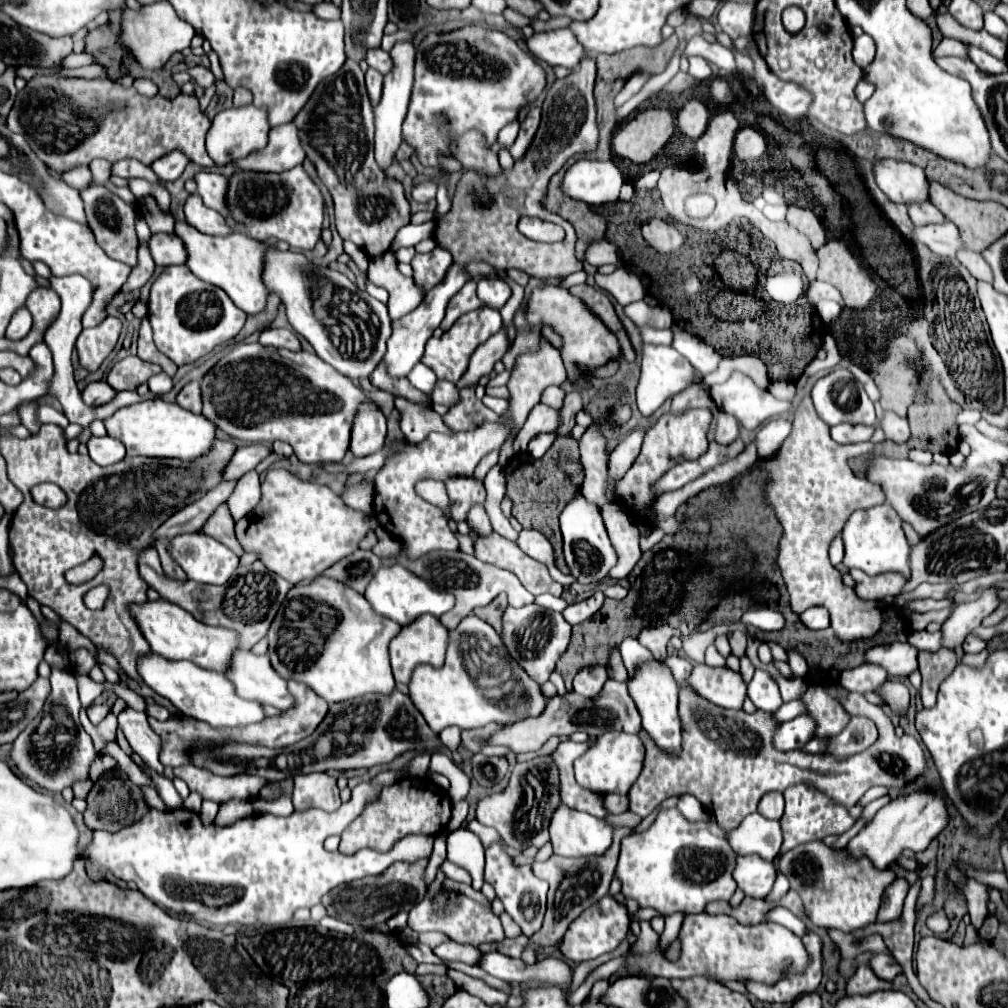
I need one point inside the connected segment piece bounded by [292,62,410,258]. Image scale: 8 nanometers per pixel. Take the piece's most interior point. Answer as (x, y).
(336, 126)

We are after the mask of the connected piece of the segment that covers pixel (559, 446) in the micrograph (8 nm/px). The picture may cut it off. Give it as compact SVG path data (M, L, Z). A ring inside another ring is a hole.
M556 438L554 446L548 450L550 454L546 454L540 460L534 460L530 454L514 454L506 466L504 466L504 476L506 476L506 494L512 500L512 514L514 518L522 524L522 526L530 526L534 530L542 530L546 534L546 538L552 542L554 546L554 556L556 556L556 564L558 568L568 574L568 566L562 554L562 534L560 526L558 526L558 516L566 504L572 500L574 492L581 487L584 480L584 469L580 474L566 478L564 474L558 474L558 470L554 470L556 460L554 456L562 454L562 452L578 452L576 442L572 442L572 438Z

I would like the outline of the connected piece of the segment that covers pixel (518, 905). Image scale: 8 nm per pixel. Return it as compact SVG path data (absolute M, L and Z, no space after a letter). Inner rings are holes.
M494 844L494 846L490 846L486 850L486 874L484 874L484 880L494 886L496 896L504 902L504 910L514 918L514 922L520 924L520 928L522 928L522 932L526 936L540 930L542 920L544 920L544 912L546 912L548 886L546 886L546 882L538 880L532 874L530 866L516 868L512 864L512 858L506 856L506 852L502 850L502 844Z

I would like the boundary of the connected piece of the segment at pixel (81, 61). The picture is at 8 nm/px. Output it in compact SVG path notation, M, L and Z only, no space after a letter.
M76 36L76 52L68 54L60 64L64 68L80 68L80 66L86 66L86 64L96 64L96 62L94 62L94 58L90 58L90 54L84 52L82 36Z

